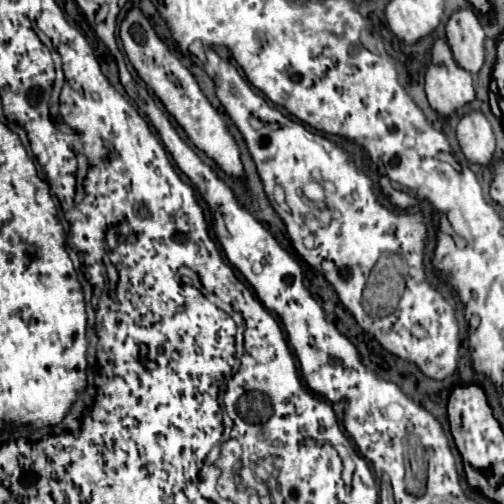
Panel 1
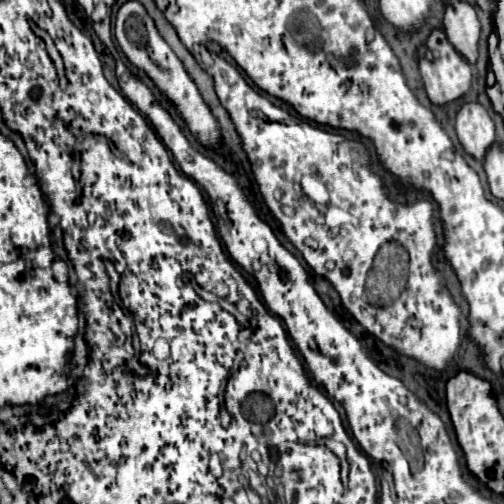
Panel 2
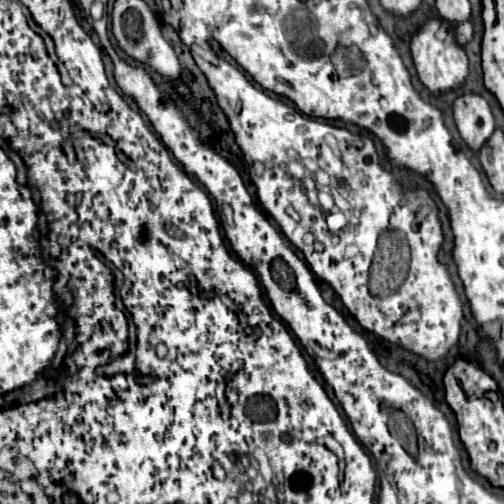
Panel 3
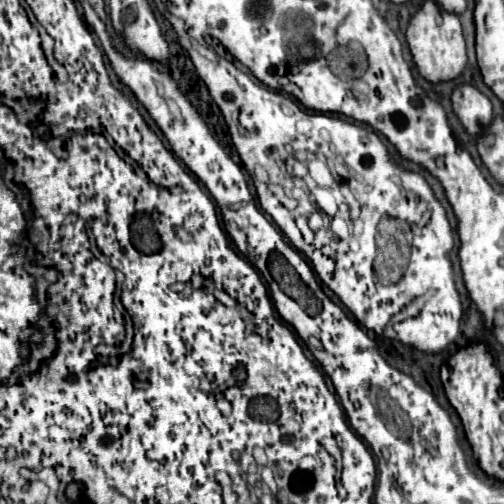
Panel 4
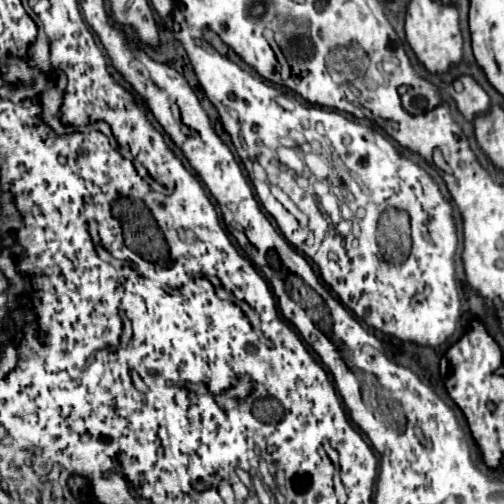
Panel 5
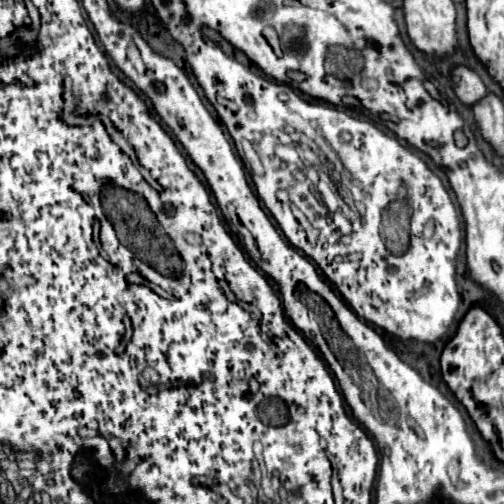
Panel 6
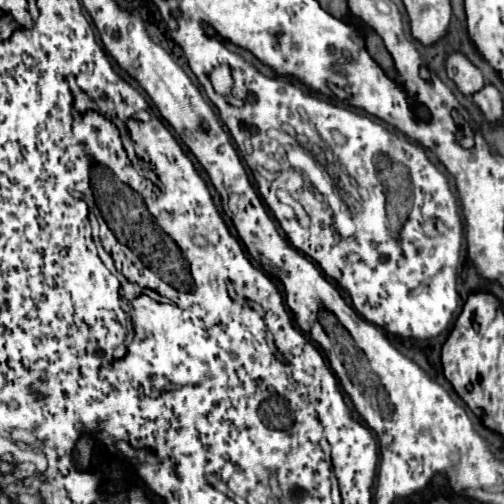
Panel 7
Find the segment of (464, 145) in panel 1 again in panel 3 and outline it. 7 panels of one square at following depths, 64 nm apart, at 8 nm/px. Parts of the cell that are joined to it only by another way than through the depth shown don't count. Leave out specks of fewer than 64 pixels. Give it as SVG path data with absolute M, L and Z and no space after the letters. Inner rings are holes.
M464 94L454 102L454 122L472 152L480 152L496 128L488 102L478 94Z

